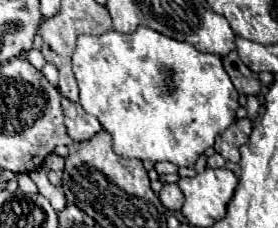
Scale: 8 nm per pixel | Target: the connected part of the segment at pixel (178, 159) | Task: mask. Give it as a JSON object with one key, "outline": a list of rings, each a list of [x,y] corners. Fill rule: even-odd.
{"outline":[[[139,26],[133,34],[109,30],[101,36],[81,36],[73,54],[73,72],[79,82],[79,104],[111,134],[113,150],[123,158],[167,160],[193,168],[195,160],[213,146],[215,136],[233,124],[235,110],[239,108],[239,94],[223,70],[219,56],[203,54],[195,46],[167,38],[147,26]]]}

